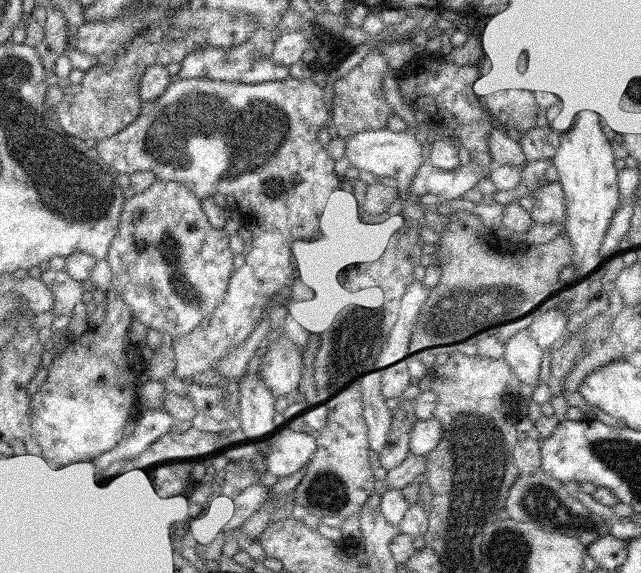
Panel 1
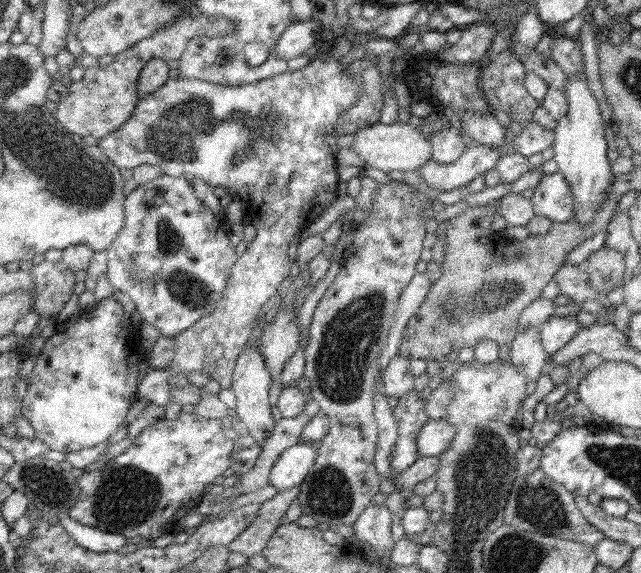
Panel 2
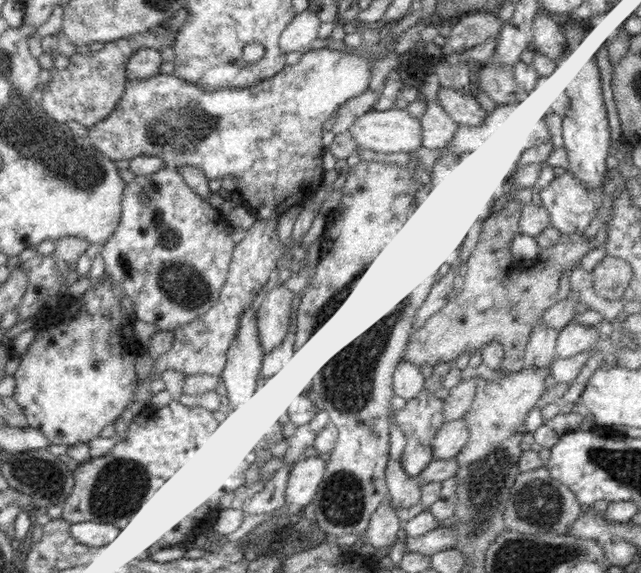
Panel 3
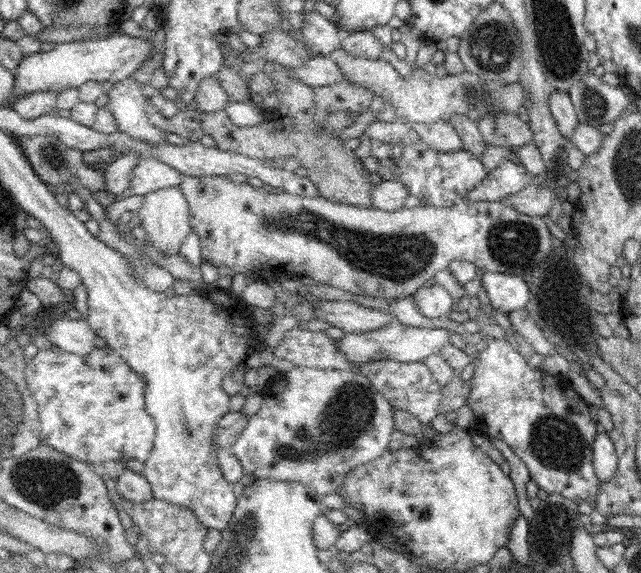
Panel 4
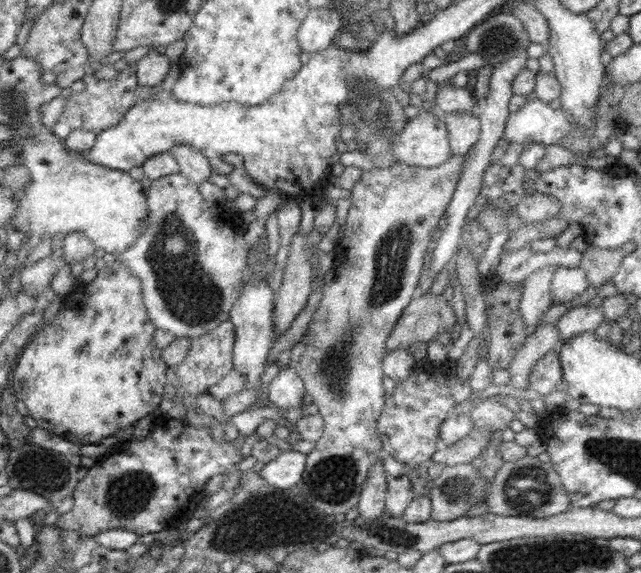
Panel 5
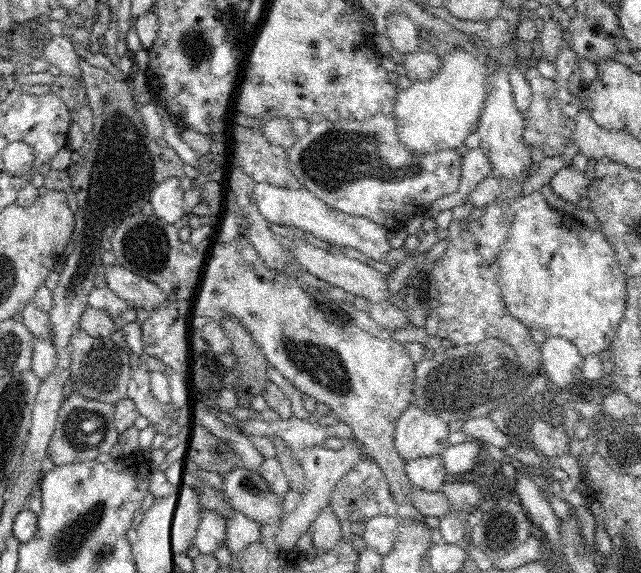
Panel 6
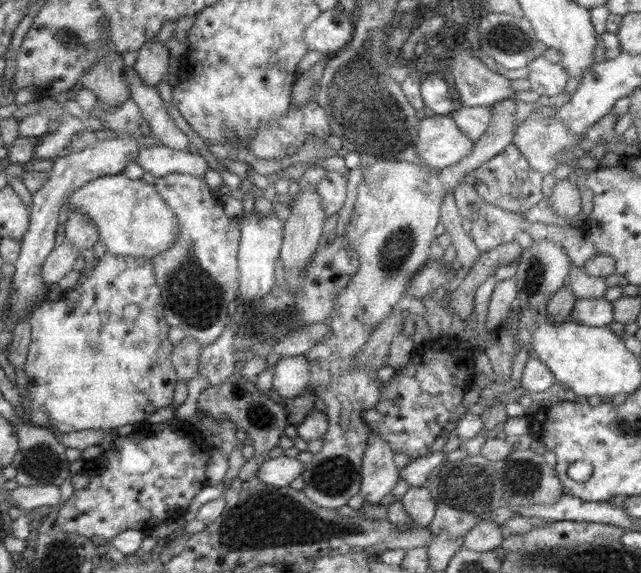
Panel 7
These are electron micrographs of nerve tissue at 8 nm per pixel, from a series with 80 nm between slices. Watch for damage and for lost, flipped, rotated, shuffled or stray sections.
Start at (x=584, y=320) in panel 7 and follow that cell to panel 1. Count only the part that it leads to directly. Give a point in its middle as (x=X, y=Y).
(x=548, y=328)

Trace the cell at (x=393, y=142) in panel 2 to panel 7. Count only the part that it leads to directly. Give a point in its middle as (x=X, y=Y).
(x=441, y=143)

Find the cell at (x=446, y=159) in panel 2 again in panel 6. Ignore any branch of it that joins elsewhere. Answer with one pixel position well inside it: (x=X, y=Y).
(x=429, y=474)

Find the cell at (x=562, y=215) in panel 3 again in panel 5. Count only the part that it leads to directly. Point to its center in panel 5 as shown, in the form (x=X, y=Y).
(x=612, y=211)

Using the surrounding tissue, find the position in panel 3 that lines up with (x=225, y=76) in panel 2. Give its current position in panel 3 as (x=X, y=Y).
(x=221, y=73)

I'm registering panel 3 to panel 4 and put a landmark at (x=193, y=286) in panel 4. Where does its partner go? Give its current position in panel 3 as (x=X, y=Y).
(x=329, y=149)

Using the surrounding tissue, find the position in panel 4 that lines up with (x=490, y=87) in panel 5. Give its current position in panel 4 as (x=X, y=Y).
(x=97, y=151)

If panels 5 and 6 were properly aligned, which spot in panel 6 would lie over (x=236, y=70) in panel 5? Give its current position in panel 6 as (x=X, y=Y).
(x=544, y=265)

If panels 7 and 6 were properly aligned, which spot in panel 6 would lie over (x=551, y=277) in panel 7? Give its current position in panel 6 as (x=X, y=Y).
(x=255, y=509)

